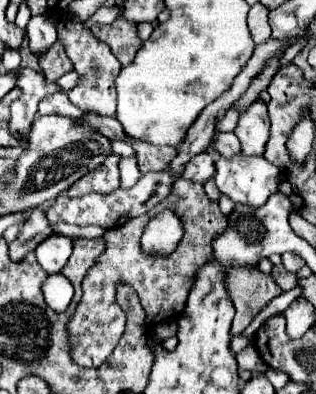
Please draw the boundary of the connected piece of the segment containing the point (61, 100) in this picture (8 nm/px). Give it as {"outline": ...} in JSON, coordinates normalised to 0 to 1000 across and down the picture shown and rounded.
{"outline":[[[174,234],[123,259],[123,289],[199,289],[218,299],[250,299],[263,284],[218,259],[206,234]]]}

